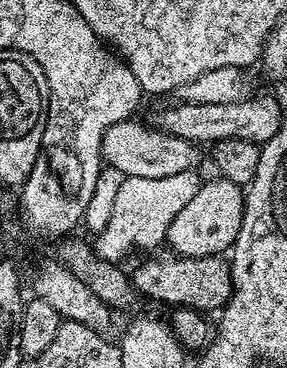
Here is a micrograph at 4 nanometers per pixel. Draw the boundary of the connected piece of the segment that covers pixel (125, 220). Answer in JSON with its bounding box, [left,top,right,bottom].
[95,172,199,263]

